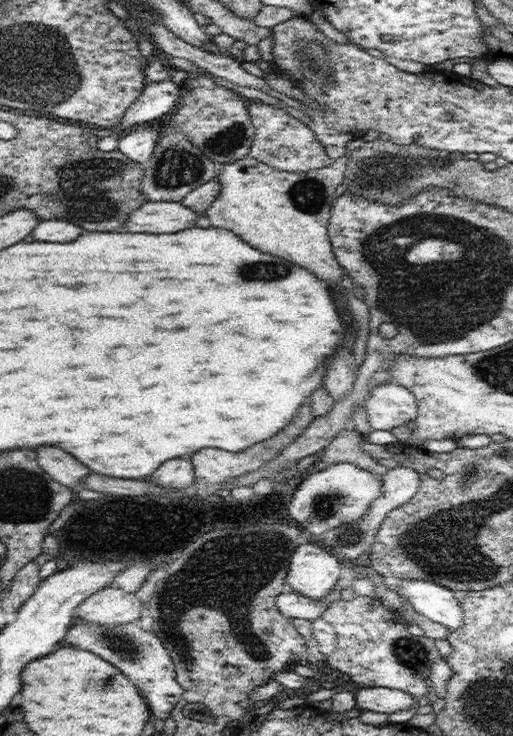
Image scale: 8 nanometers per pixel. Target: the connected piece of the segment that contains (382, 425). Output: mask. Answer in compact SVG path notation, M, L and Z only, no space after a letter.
M393 380L375 386L364 405L374 431L392 431L406 426L416 420L419 409L414 394Z

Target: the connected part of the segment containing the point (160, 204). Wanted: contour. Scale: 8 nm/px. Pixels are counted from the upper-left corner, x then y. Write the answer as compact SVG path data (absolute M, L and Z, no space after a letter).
M146 201L138 212L128 218L124 224L130 232L150 232L150 234L168 234L192 228L200 217L198 212L188 210L181 201Z

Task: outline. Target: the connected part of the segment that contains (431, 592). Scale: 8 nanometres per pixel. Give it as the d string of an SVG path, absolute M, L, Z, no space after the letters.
M406 579L399 581L399 596L409 600L413 608L447 626L451 632L463 623L463 608L453 590L431 580Z

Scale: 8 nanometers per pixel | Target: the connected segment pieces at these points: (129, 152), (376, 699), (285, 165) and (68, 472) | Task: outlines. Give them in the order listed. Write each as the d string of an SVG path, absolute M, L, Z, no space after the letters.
M147 127L134 130L119 138L118 150L121 150L130 160L145 163L152 155L161 131L158 128Z
M364 687L355 694L357 708L362 711L392 714L398 710L410 710L415 706L415 698L403 690L386 687Z
M251 103L248 106L249 117L255 128L249 156L260 162L286 172L306 172L312 169L328 168L334 160L324 150L322 143L315 137L314 131L286 113L284 109L264 103Z
M42 446L38 450L38 462L48 475L54 477L56 482L68 487L74 494L83 490L82 478L90 474L82 462L78 462L72 454L56 448L56 446Z

